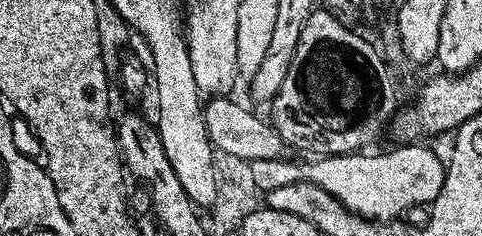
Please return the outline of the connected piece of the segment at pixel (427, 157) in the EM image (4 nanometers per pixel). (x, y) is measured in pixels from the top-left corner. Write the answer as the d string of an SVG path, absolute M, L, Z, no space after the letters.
M405 144L401 149L401 178L377 178L377 162L365 152L350 152L336 156L321 156L306 168L304 181L321 186L355 214L369 220L393 218L408 206L432 204L443 188L447 169L443 158L425 144Z

